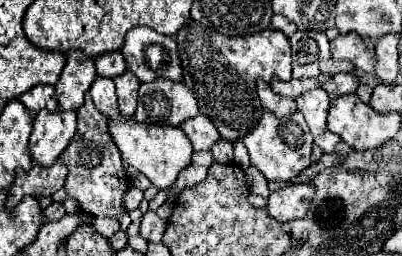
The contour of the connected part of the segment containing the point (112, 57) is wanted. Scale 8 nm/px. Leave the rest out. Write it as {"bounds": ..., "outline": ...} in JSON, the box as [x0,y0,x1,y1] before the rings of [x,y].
{"bounds":[95,51,127,79],"outline":[[[109,51],[109,53],[99,55],[95,59],[95,67],[97,67],[97,73],[101,77],[111,77],[113,79],[127,69],[127,63],[125,63],[121,51]]]}

